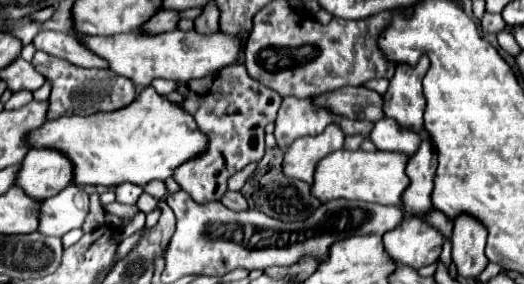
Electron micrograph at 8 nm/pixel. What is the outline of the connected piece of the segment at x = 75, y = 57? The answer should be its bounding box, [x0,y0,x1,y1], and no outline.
[34,30,108,68]

